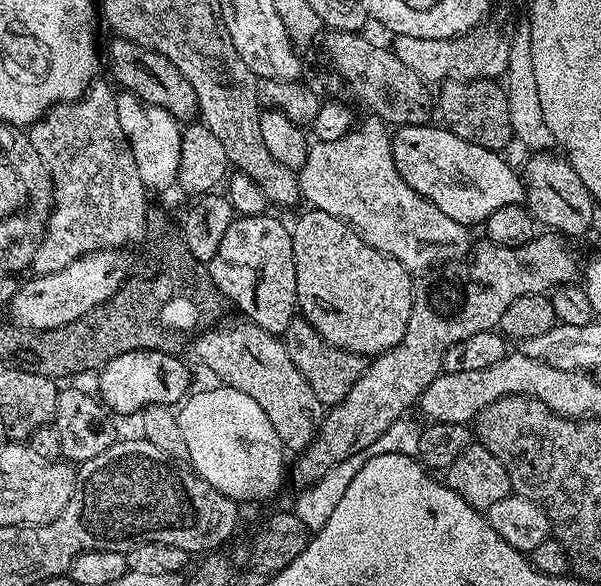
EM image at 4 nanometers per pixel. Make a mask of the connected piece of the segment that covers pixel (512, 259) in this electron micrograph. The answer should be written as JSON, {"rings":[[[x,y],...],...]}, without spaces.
{"rings":[[[546,232],[541,236],[535,236],[531,242],[516,248],[498,246],[489,240],[483,241],[483,246],[475,245],[472,253],[465,260],[447,262],[427,273],[422,283],[414,286],[414,299],[412,300],[412,316],[408,316],[408,328],[404,328],[404,340],[396,344],[390,350],[377,355],[367,365],[365,372],[352,384],[348,396],[337,402],[335,406],[329,407],[328,413],[323,417],[318,434],[310,441],[310,445],[297,455],[294,462],[295,487],[305,488],[312,485],[328,468],[340,464],[340,460],[348,460],[348,456],[369,451],[370,446],[376,443],[384,432],[391,428],[392,424],[406,414],[409,406],[413,407],[418,399],[443,373],[442,361],[446,358],[446,349],[449,346],[457,347],[467,342],[476,332],[493,330],[504,316],[504,308],[512,304],[520,296],[529,294],[546,294],[558,289],[559,286],[568,286],[579,277],[580,266],[574,263],[574,254],[565,246],[567,243],[561,237]]]}

